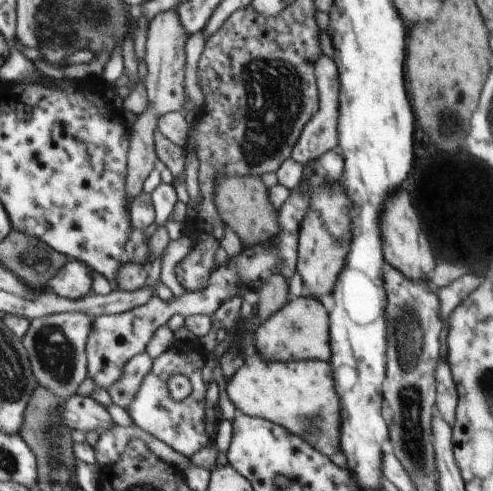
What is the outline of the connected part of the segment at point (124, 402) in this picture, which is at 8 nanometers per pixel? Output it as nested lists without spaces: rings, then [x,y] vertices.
[[[142,352],[130,358],[124,365],[124,374],[120,380],[108,388],[112,403],[124,408],[134,401],[144,378],[152,371],[153,360],[148,353]]]

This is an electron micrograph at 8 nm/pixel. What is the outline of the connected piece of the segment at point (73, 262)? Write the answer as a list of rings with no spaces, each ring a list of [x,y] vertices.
[[[71,259],[47,282],[47,287],[65,299],[78,300],[92,292],[93,268],[78,259]]]

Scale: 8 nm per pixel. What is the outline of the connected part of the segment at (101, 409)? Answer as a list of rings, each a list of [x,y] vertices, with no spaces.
[[[77,394],[67,398],[60,408],[64,424],[71,429],[90,431],[99,435],[118,426],[104,405],[96,402],[92,397],[83,397]]]

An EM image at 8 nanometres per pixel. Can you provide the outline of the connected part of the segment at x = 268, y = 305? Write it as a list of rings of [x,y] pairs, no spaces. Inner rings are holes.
[[[272,275],[258,290],[258,316],[262,322],[275,315],[288,303],[288,281],[282,275]]]

